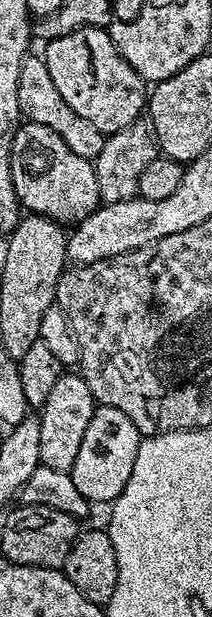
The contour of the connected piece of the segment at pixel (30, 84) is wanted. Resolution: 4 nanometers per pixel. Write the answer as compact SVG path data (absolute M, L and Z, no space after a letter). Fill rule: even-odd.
M28 55L23 58L21 75L17 79L17 99L20 114L30 124L49 127L49 131L61 135L61 139L65 139L65 147L69 147L69 151L81 155L90 163L94 162L97 155L101 155L105 134L97 131L97 127L93 127L93 123L89 123L89 119L81 119L81 115L77 115L77 111L73 111L73 107L69 107L69 103L65 103L61 91L57 91L52 77L49 76L49 67L42 56Z

